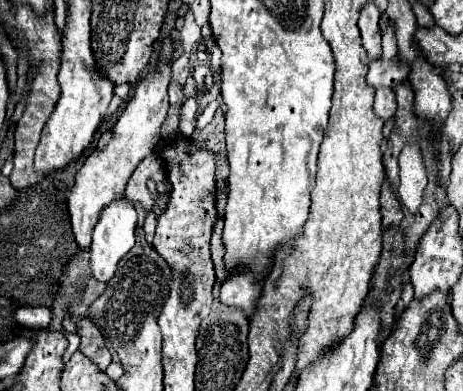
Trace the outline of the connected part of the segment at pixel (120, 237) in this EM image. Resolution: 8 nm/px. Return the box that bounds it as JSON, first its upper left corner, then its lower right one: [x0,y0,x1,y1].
[91,195,137,281]

